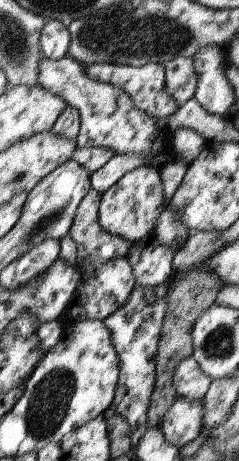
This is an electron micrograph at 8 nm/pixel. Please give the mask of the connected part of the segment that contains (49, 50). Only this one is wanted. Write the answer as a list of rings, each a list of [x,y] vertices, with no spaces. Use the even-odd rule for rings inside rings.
[[[52,18],[41,32],[41,54],[51,60],[62,59],[67,56],[70,42],[71,37],[67,30],[67,21]]]

